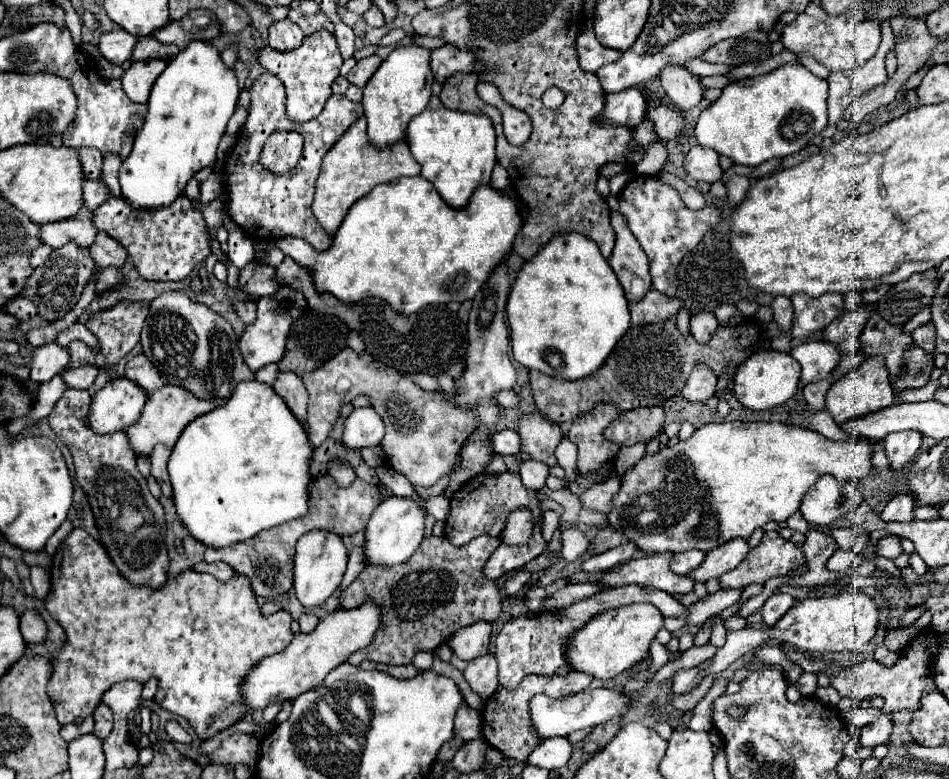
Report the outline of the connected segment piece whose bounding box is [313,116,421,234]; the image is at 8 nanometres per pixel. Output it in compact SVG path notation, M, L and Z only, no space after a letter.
M361 116L349 126L349 130L337 140L337 144L323 158L321 172L315 186L313 214L329 234L335 234L347 210L359 198L369 194L377 184L385 184L401 176L419 176L419 172L421 168L413 160L405 138L393 144L391 148L373 148L373 144L367 138L367 120Z

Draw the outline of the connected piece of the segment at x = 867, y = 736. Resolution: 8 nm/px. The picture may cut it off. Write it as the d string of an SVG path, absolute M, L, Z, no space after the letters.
M883 714L879 718L875 718L869 726L865 726L861 730L861 736L859 736L859 742L861 746L867 746L867 748L875 748L879 744L885 744L889 734L893 730L893 722Z

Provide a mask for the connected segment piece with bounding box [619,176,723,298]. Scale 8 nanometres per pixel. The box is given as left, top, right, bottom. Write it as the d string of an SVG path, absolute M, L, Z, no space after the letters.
M633 176L619 192L619 212L627 218L629 230L639 240L649 258L653 288L669 298L677 294L677 268L685 254L697 248L703 236L723 220L719 206L711 204L701 210L691 210L685 206L679 192L671 184L655 176Z

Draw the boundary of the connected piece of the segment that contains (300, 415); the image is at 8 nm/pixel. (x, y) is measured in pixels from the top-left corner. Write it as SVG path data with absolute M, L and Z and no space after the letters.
M281 372L277 382L275 382L275 392L285 400L285 404L289 406L289 410L295 414L295 418L305 426L307 430L307 420L305 420L305 412L307 412L307 390L301 382L299 376L295 376L293 372Z

